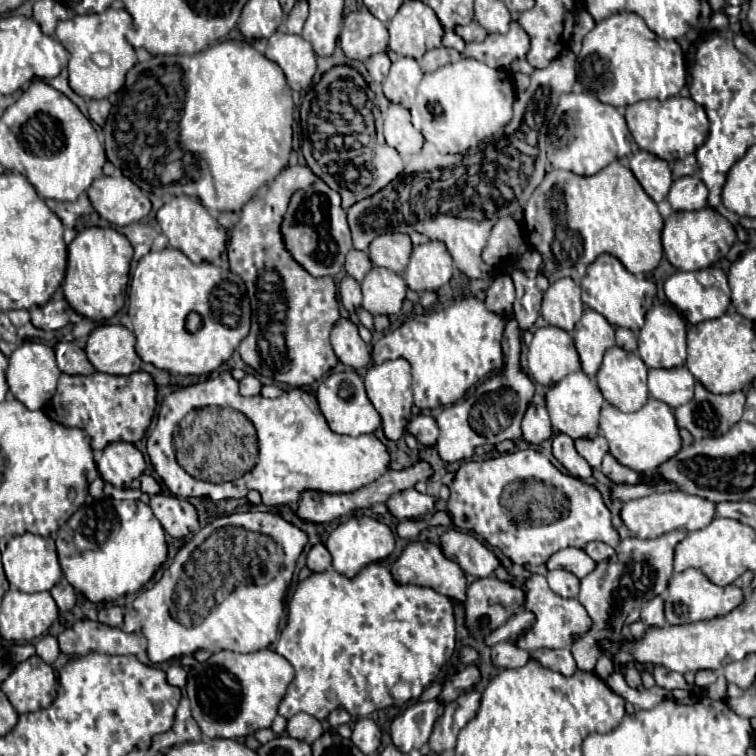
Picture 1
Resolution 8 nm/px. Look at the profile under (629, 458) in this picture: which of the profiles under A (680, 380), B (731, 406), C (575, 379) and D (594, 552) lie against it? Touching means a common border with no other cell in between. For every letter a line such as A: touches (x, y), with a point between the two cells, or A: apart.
A: touches (661, 401)
B: touches (675, 418)
C: touches (599, 417)
D: apart

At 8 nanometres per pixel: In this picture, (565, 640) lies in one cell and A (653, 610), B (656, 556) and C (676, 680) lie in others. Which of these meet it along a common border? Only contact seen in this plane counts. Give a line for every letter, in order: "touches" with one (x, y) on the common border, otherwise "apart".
A: apart
B: touches (586, 612)
C: apart

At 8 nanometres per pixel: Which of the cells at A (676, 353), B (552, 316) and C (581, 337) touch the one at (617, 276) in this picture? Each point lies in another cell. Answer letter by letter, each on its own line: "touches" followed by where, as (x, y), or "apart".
A: touches (645, 316)
B: touches (580, 292)
C: touches (601, 315)

